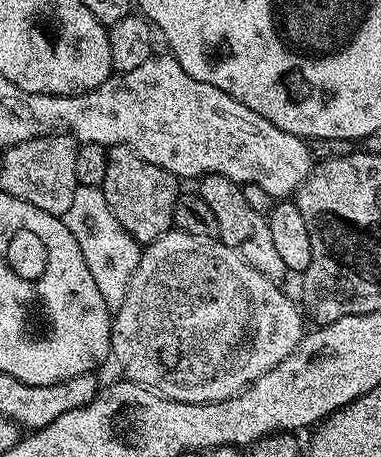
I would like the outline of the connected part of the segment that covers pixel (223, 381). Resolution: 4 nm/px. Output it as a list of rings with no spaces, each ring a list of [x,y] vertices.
[[[172,227],[167,233],[160,235],[160,239],[156,239],[142,249],[142,258],[138,260],[138,266],[130,280],[128,295],[122,306],[113,314],[110,326],[110,351],[113,360],[118,360],[119,367],[126,372],[123,373],[125,380],[135,381],[138,385],[143,385],[145,389],[153,389],[154,392],[166,397],[169,401],[203,405],[234,397],[256,379],[260,379],[260,375],[264,375],[272,367],[279,365],[302,342],[304,336],[303,310],[296,304],[295,298],[293,301],[292,298],[285,297],[278,288],[279,286],[275,282],[260,275],[260,271],[256,271],[243,257],[236,255],[236,251],[232,251],[232,247],[228,247],[223,241],[214,237],[188,235],[184,231]]]

